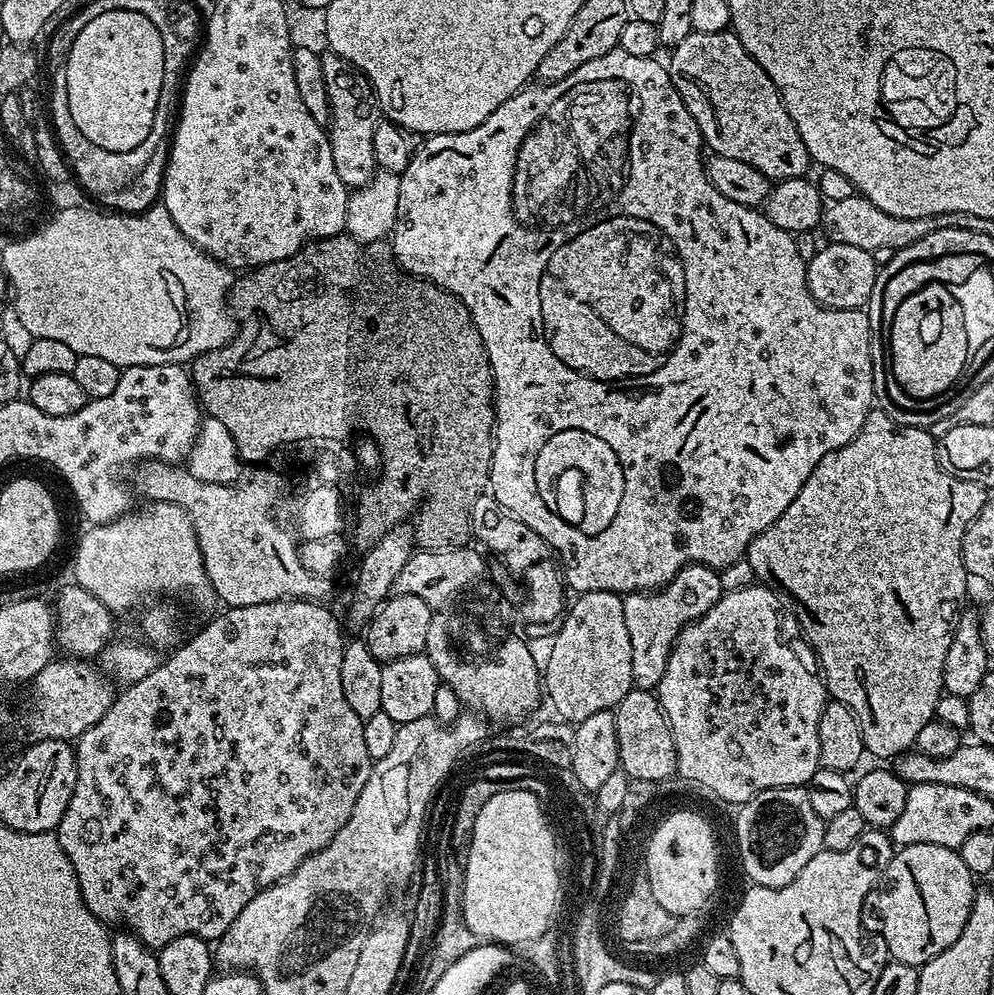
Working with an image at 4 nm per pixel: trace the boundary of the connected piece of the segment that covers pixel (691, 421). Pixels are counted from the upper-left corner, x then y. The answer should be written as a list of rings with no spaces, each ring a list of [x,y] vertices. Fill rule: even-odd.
[[[570,73],[570,74],[568,74],[568,75],[566,75],[566,76],[565,76],[565,77],[564,77],[564,78],[562,78],[562,79],[560,79],[560,80],[559,80],[559,82],[558,82],[558,83],[557,83],[557,84],[553,84],[553,85],[551,85],[551,86],[548,86],[548,87],[545,87],[545,88],[543,88],[543,87],[540,87],[540,88],[541,88],[541,89],[540,89],[540,88],[532,88],[532,87],[533,87],[533,86],[525,86],[525,87],[523,87],[523,88],[521,88],[521,89],[520,89],[520,91],[519,91],[519,92],[515,92],[515,94],[514,94],[514,95],[512,95],[512,96],[511,96],[511,97],[510,97],[510,98],[506,98],[506,102],[502,102],[502,106],[498,106],[498,110],[494,110],[494,114],[490,114],[490,118],[486,118],[486,122],[482,122],[482,123],[481,123],[481,124],[480,124],[480,125],[478,125],[478,127],[477,127],[477,128],[475,128],[475,129],[474,129],[474,130],[466,130],[466,131],[465,131],[465,132],[447,132],[447,133],[446,133],[446,134],[438,134],[438,135],[437,135],[437,136],[433,136],[433,137],[431,137],[431,139],[429,139],[429,140],[428,140],[428,141],[427,141],[427,142],[424,142],[424,145],[422,145],[422,146],[421,146],[421,148],[418,148],[418,150],[416,150],[416,151],[413,151],[413,153],[412,153],[412,155],[411,155],[411,156],[409,156],[409,158],[408,158],[408,171],[407,171],[407,172],[401,172],[401,173],[399,173],[399,178],[400,178],[400,189],[399,189],[399,190],[398,190],[398,214],[397,214],[397,215],[396,215],[396,226],[395,226],[395,228],[393,228],[393,229],[392,229],[392,231],[391,231],[391,233],[390,233],[390,243],[391,243],[391,246],[392,246],[392,252],[393,252],[393,253],[394,253],[394,254],[395,254],[395,255],[396,255],[396,262],[397,262],[397,264],[399,264],[399,265],[400,265],[400,267],[401,267],[401,268],[403,268],[403,269],[404,269],[404,271],[405,271],[405,272],[411,272],[411,273],[412,273],[412,275],[413,275],[413,276],[418,276],[418,277],[421,277],[421,278],[427,278],[427,279],[429,279],[429,280],[431,280],[431,281],[432,281],[432,283],[434,283],[434,284],[438,284],[438,285],[440,285],[440,287],[441,287],[441,288],[445,288],[445,289],[446,289],[446,290],[447,290],[447,292],[453,292],[453,294],[455,294],[455,296],[456,296],[456,297],[457,297],[457,298],[458,298],[458,299],[460,299],[460,300],[461,300],[461,301],[462,301],[462,302],[463,302],[463,304],[465,304],[465,306],[466,306],[466,307],[468,307],[468,309],[469,309],[469,310],[470,310],[470,314],[471,314],[471,315],[472,315],[472,321],[474,321],[474,322],[475,322],[475,323],[476,323],[476,329],[477,329],[477,330],[478,330],[478,334],[479,334],[479,335],[480,335],[480,337],[481,337],[481,338],[482,338],[482,342],[483,342],[483,343],[484,343],[484,345],[485,345],[485,346],[486,346],[486,350],[487,350],[487,351],[488,351],[488,357],[489,357],[489,358],[490,358],[490,366],[491,366],[491,367],[492,367],[492,378],[493,378],[493,381],[494,381],[494,383],[495,383],[495,386],[496,386],[496,394],[495,394],[495,397],[494,397],[494,407],[495,407],[495,409],[496,409],[496,445],[494,445],[494,446],[493,446],[493,447],[492,447],[492,478],[491,478],[491,481],[490,481],[490,492],[491,492],[491,495],[492,495],[492,496],[493,496],[493,497],[494,497],[494,500],[495,500],[495,503],[496,503],[496,504],[497,504],[497,505],[499,505],[499,507],[500,507],[500,508],[501,508],[501,509],[503,509],[503,511],[504,511],[504,512],[505,512],[505,513],[508,513],[508,514],[511,514],[511,515],[513,515],[513,516],[515,516],[515,517],[516,517],[516,518],[517,518],[517,519],[519,519],[519,520],[521,520],[521,521],[522,521],[522,522],[523,522],[523,523],[525,523],[525,524],[526,524],[526,526],[528,526],[528,527],[529,527],[529,528],[530,528],[530,530],[534,530],[534,531],[536,531],[536,532],[537,532],[537,533],[538,533],[538,534],[539,534],[539,535],[540,535],[540,536],[541,536],[541,538],[542,538],[542,539],[544,539],[544,540],[545,540],[545,541],[546,541],[546,542],[547,542],[547,544],[548,544],[548,545],[549,545],[549,547],[550,547],[550,548],[551,548],[551,549],[552,549],[552,551],[553,551],[553,553],[555,553],[555,555],[556,555],[556,556],[557,556],[557,557],[558,557],[558,560],[559,560],[559,563],[560,563],[560,564],[561,564],[561,565],[562,565],[562,575],[563,575],[563,579],[564,579],[564,580],[565,580],[565,581],[566,581],[566,584],[567,584],[567,587],[568,587],[568,588],[569,588],[569,589],[571,589],[571,591],[572,591],[572,588],[573,588],[573,590],[574,590],[574,591],[573,591],[573,593],[576,593],[576,594],[579,594],[579,593],[582,593],[582,592],[593,592],[593,591],[594,591],[594,590],[606,590],[606,591],[607,591],[607,592],[618,592],[618,593],[621,593],[621,594],[627,594],[627,593],[629,593],[629,592],[647,592],[647,591],[649,591],[649,590],[655,590],[655,589],[658,589],[658,588],[662,588],[662,587],[664,587],[664,585],[666,585],[666,584],[669,584],[669,582],[670,582],[670,581],[672,581],[672,580],[673,580],[673,578],[674,578],[674,577],[675,577],[675,576],[676,576],[676,575],[677,575],[677,574],[678,574],[678,573],[679,573],[679,572],[680,572],[680,571],[682,571],[682,570],[683,570],[683,569],[684,569],[684,568],[685,568],[685,567],[686,567],[686,565],[687,565],[687,564],[705,564],[705,565],[706,565],[706,566],[710,566],[710,567],[711,567],[711,568],[714,568],[714,569],[717,569],[717,570],[723,570],[723,569],[725,569],[725,568],[729,568],[729,567],[730,567],[730,565],[732,565],[732,563],[734,563],[734,561],[736,561],[736,560],[738,560],[738,559],[741,559],[741,557],[743,557],[743,556],[744,556],[744,555],[745,555],[745,553],[747,553],[747,550],[748,550],[748,547],[749,547],[749,546],[750,546],[750,542],[751,542],[751,541],[752,541],[752,539],[754,539],[754,538],[755,538],[755,537],[756,537],[756,536],[757,536],[757,535],[758,535],[758,534],[762,534],[762,530],[766,530],[766,529],[767,529],[767,528],[769,528],[769,526],[771,526],[771,525],[772,525],[772,524],[773,524],[773,522],[775,522],[775,520],[777,520],[777,518],[779,518],[779,517],[780,517],[780,515],[781,515],[781,514],[782,514],[782,513],[784,513],[784,511],[785,511],[785,510],[786,510],[786,506],[790,506],[790,502],[794,502],[794,498],[795,498],[795,497],[796,497],[796,495],[797,495],[797,494],[798,494],[798,490],[802,490],[802,486],[803,486],[803,485],[804,485],[804,483],[805,483],[805,482],[806,482],[806,478],[810,478],[810,474],[811,474],[811,473],[812,473],[812,471],[813,471],[813,470],[814,470],[814,466],[818,466],[818,462],[822,462],[822,458],[826,458],[826,454],[830,454],[830,453],[831,453],[831,452],[833,452],[833,451],[834,451],[834,450],[838,450],[838,449],[839,449],[839,448],[841,448],[841,447],[842,447],[842,446],[846,446],[846,445],[847,445],[847,444],[848,444],[848,443],[850,443],[850,442],[851,442],[851,440],[852,440],[852,439],[853,439],[853,438],[855,438],[855,436],[856,436],[856,435],[857,435],[857,434],[858,434],[858,430],[862,430],[862,426],[863,426],[863,425],[864,425],[864,423],[865,423],[865,422],[866,422],[866,418],[867,418],[867,417],[868,417],[868,413],[869,413],[869,412],[871,412],[871,411],[873,411],[873,408],[874,408],[874,404],[872,404],[872,395],[874,395],[874,394],[875,394],[875,392],[878,392],[878,385],[877,385],[877,384],[876,384],[876,383],[875,383],[875,382],[874,382],[874,370],[873,370],[873,369],[872,369],[872,331],[871,331],[871,330],[870,330],[870,322],[869,322],[869,321],[868,321],[868,313],[867,313],[867,311],[865,311],[865,309],[864,309],[864,308],[827,308],[827,306],[825,306],[825,304],[819,304],[819,303],[818,303],[818,302],[817,302],[817,301],[816,301],[816,299],[815,299],[815,298],[814,298],[814,294],[813,294],[813,293],[812,293],[812,291],[811,291],[811,290],[810,290],[810,289],[809,289],[809,288],[808,288],[808,265],[807,265],[807,263],[806,263],[806,256],[803,256],[803,254],[802,254],[802,253],[800,253],[800,248],[799,248],[799,246],[798,246],[798,245],[796,245],[796,240],[797,240],[797,237],[796,237],[796,236],[795,236],[795,235],[793,235],[793,233],[790,233],[790,232],[787,232],[787,231],[786,231],[786,230],[782,230],[782,229],[781,229],[781,228],[779,228],[779,227],[778,227],[778,226],[774,226],[774,222],[770,222],[770,218],[766,218],[766,217],[765,217],[765,216],[764,216],[764,213],[763,213],[763,211],[760,211],[760,210],[757,210],[757,209],[755,209],[755,208],[747,208],[747,207],[746,207],[746,206],[742,206],[742,205],[741,205],[741,204],[739,204],[739,203],[738,203],[738,202],[730,202],[730,198],[726,198],[726,197],[725,197],[725,196],[723,196],[723,195],[722,195],[722,194],[718,194],[718,190],[717,190],[717,189],[716,189],[716,187],[714,187],[714,185],[712,185],[712,183],[711,183],[711,182],[710,182],[710,178],[709,178],[709,177],[708,177],[708,169],[707,169],[707,167],[706,167],[706,164],[705,164],[705,161],[704,161],[704,160],[703,160],[703,159],[702,159],[702,160],[701,160],[701,161],[700,161],[700,148],[701,148],[701,149],[702,149],[702,137],[701,137],[701,135],[700,135],[700,131],[699,131],[699,130],[698,130],[698,126],[697,126],[697,125],[696,125],[696,123],[695,123],[695,122],[694,122],[694,118],[693,118],[693,117],[692,117],[692,115],[691,115],[691,114],[690,114],[690,110],[686,110],[686,106],[685,106],[685,105],[684,105],[684,103],[683,103],[683,102],[681,102],[681,101],[680,101],[680,100],[679,100],[679,101],[672,101],[672,104],[676,104],[676,108],[680,108],[680,112],[656,112],[656,108],[652,108],[652,112],[649,112],[649,113],[648,113],[648,114],[646,114],[646,102],[645,102],[645,100],[644,100],[644,96],[640,96],[640,84],[632,84],[632,80],[624,80],[624,76],[596,76],[596,80],[580,80],[580,79],[575,79],[575,80],[574,80],[574,79],[572,79],[572,73]],[[643,128],[644,128],[644,129],[646,129],[646,136],[640,136],[640,131],[642,131],[642,130],[643,130]],[[604,209],[605,209],[605,210],[606,210],[606,211],[607,211],[607,212],[605,212],[605,213],[606,213],[606,214],[607,214],[607,215],[610,215],[610,216],[626,216],[626,217],[634,217],[634,218],[635,218],[635,219],[638,219],[638,220],[642,220],[642,221],[648,221],[648,222],[650,222],[650,223],[651,223],[651,224],[652,224],[652,225],[650,225],[650,227],[649,227],[649,228],[648,228],[648,232],[652,232],[652,240],[644,240],[644,236],[648,236],[648,232],[640,232],[640,244],[636,244],[636,252],[640,252],[640,256],[644,256],[644,264],[656,264],[656,268],[660,268],[660,260],[656,260],[656,244],[665,244],[665,242],[667,242],[667,241],[668,241],[668,240],[669,240],[669,241],[670,241],[670,242],[675,242],[675,244],[680,244],[680,252],[684,252],[684,264],[687,264],[687,272],[682,272],[682,273],[681,273],[681,272],[676,272],[676,276],[656,276],[656,282],[680,282],[680,308],[674,308],[674,306],[668,306],[668,308],[666,308],[666,306],[664,306],[664,302],[662,302],[662,306],[660,306],[660,308],[662,308],[662,310],[656,310],[656,312],[654,312],[654,310],[652,310],[652,312],[642,312],[642,310],[638,310],[638,309],[636,309],[636,308],[632,308],[632,303],[633,303],[633,302],[634,302],[634,301],[632,301],[632,296],[628,296],[628,336],[627,336],[627,338],[626,338],[626,339],[627,339],[627,340],[630,340],[630,341],[633,341],[633,342],[634,342],[634,343],[635,343],[635,345],[637,345],[637,346],[638,346],[638,347],[639,347],[639,348],[641,348],[641,349],[642,349],[642,350],[647,350],[647,349],[649,349],[649,348],[653,348],[653,349],[659,349],[659,350],[660,350],[660,351],[662,351],[662,352],[663,352],[663,353],[667,353],[667,352],[668,352],[668,351],[669,351],[669,349],[671,349],[671,348],[672,348],[672,347],[673,347],[673,345],[674,345],[674,347],[673,347],[673,348],[672,348],[672,349],[674,349],[674,350],[673,350],[673,352],[672,352],[672,353],[670,353],[670,351],[669,351],[669,352],[668,352],[668,353],[667,353],[667,355],[665,355],[665,357],[664,357],[664,362],[663,362],[663,364],[661,364],[661,365],[660,365],[660,367],[659,367],[659,368],[656,368],[656,369],[654,369],[654,370],[653,370],[653,374],[654,374],[654,375],[655,375],[655,376],[658,376],[658,384],[654,384],[654,382],[650,382],[650,384],[646,384],[646,382],[632,382],[632,383],[629,383],[629,384],[628,384],[628,385],[627,385],[627,386],[626,386],[626,396],[624,396],[624,394],[620,394],[620,396],[616,396],[616,398],[610,398],[610,400],[608,400],[608,402],[606,402],[606,404],[586,404],[586,400],[584,400],[584,398],[580,398],[580,396],[584,396],[584,392],[576,392],[576,390],[570,390],[570,392],[568,392],[568,394],[566,394],[566,392],[550,392],[550,384],[538,384],[538,376],[534,376],[534,368],[524,368],[524,366],[522,366],[522,360],[518,360],[518,344],[516,344],[516,312],[520,312],[520,294],[539,294],[539,305],[540,305],[540,306],[542,306],[542,320],[543,320],[543,328],[544,328],[544,329],[545,329],[545,328],[546,328],[546,327],[547,327],[547,326],[548,326],[548,324],[556,324],[556,328],[560,328],[560,332],[556,332],[556,336],[552,336],[552,332],[544,332],[544,339],[545,339],[545,340],[546,340],[546,342],[547,342],[547,344],[548,344],[548,345],[549,345],[549,346],[550,346],[550,348],[551,348],[551,349],[552,349],[552,351],[554,351],[554,354],[555,354],[555,356],[556,356],[556,357],[557,357],[557,358],[559,358],[559,360],[560,360],[560,361],[562,361],[562,362],[564,362],[564,363],[566,363],[566,364],[567,364],[567,365],[568,365],[568,358],[566,358],[566,356],[568,356],[568,354],[570,354],[570,352],[574,352],[574,346],[572,346],[572,344],[574,344],[574,338],[572,338],[572,334],[574,334],[574,336],[576,336],[576,334],[578,334],[578,332],[576,332],[576,330],[578,330],[578,326],[580,326],[580,340],[578,340],[578,344],[584,344],[584,348],[586,348],[586,350],[588,350],[588,348],[592,348],[592,332],[596,332],[596,324],[602,324],[602,323],[603,323],[603,322],[604,322],[604,321],[603,321],[603,320],[602,320],[602,318],[601,318],[601,316],[600,316],[600,315],[599,315],[599,314],[597,314],[597,312],[596,312],[596,311],[595,311],[595,310],[593,310],[593,308],[592,308],[592,307],[590,307],[590,306],[587,306],[587,305],[586,305],[586,303],[584,303],[584,302],[582,302],[582,301],[581,301],[581,300],[580,300],[580,299],[578,299],[578,298],[576,298],[576,297],[575,297],[575,294],[574,294],[574,292],[570,292],[570,290],[568,290],[568,289],[566,289],[566,288],[564,288],[564,287],[563,287],[563,286],[561,286],[561,284],[560,284],[560,280],[558,280],[558,279],[556,279],[556,278],[554,278],[554,277],[553,277],[553,276],[551,276],[551,275],[549,275],[549,274],[548,274],[548,273],[547,273],[547,270],[548,270],[548,263],[549,263],[549,262],[550,262],[550,258],[552,258],[552,257],[553,257],[553,254],[554,254],[554,252],[555,252],[555,250],[558,250],[558,247],[559,247],[559,246],[562,246],[562,245],[564,245],[564,244],[565,244],[565,243],[566,243],[566,242],[567,242],[567,241],[568,241],[568,240],[569,240],[569,239],[570,239],[570,238],[572,238],[572,237],[575,237],[575,236],[577,236],[577,234],[578,234],[578,233],[580,233],[580,232],[581,232],[581,231],[583,231],[583,229],[584,229],[584,228],[585,228],[585,227],[586,227],[586,226],[588,226],[588,225],[589,225],[589,222],[590,222],[590,218],[587,218],[587,216],[586,216],[586,214],[587,214],[587,212],[588,212],[588,210],[604,210]],[[581,316],[584,316],[584,322],[580,322],[580,321],[579,321],[579,318],[581,318]],[[668,324],[672,324],[672,326],[674,326],[674,324],[676,324],[676,334],[677,334],[677,335],[678,335],[678,340],[675,340],[675,339],[674,339],[674,338],[670,338],[670,332],[672,332],[672,330],[670,330],[670,326],[668,326]]]

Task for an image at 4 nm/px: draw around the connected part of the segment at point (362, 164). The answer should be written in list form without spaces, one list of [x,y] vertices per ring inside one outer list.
[[[321,51],[320,61],[322,78],[326,78],[330,117],[326,131],[330,142],[330,154],[334,154],[334,170],[338,170],[338,178],[342,178],[342,182],[349,190],[355,190],[367,180],[371,180],[378,171],[374,154],[374,130],[382,119],[382,113],[376,98],[376,90],[369,85],[363,75],[354,71],[348,61],[337,56],[335,52]]]

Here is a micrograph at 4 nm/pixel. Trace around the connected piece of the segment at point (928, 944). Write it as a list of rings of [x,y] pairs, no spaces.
[[[906,844],[893,855],[884,871],[880,892],[880,928],[888,955],[898,964],[930,962],[962,934],[978,891],[959,851],[933,844]]]

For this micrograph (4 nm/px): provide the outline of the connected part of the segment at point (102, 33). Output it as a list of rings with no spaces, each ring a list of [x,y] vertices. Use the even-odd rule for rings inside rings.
[[[110,10],[106,14],[98,14],[98,18],[83,21],[76,28],[62,74],[66,78],[70,118],[74,118],[74,126],[78,126],[94,146],[102,146],[102,150],[111,152],[125,152],[146,142],[154,126],[163,78],[162,38],[150,18],[142,18],[142,14],[130,10]]]

